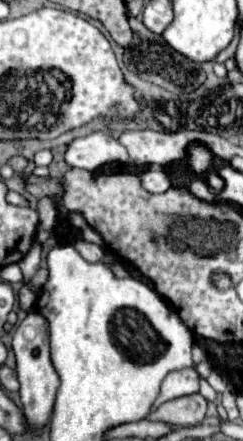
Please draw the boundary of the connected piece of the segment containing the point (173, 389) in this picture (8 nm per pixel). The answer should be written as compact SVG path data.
M181 368L181 370L173 370L167 374L167 378L161 384L161 394L155 402L155 406L179 398L179 396L187 396L187 394L195 394L199 392L199 374L195 368Z

